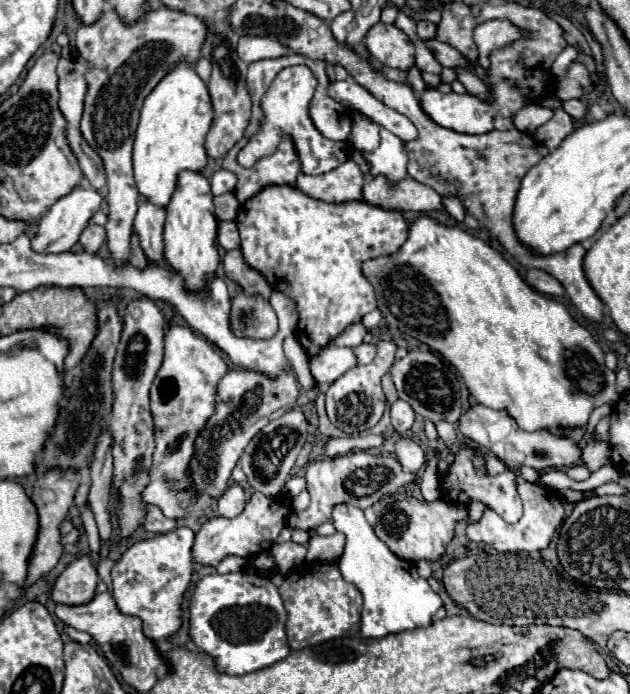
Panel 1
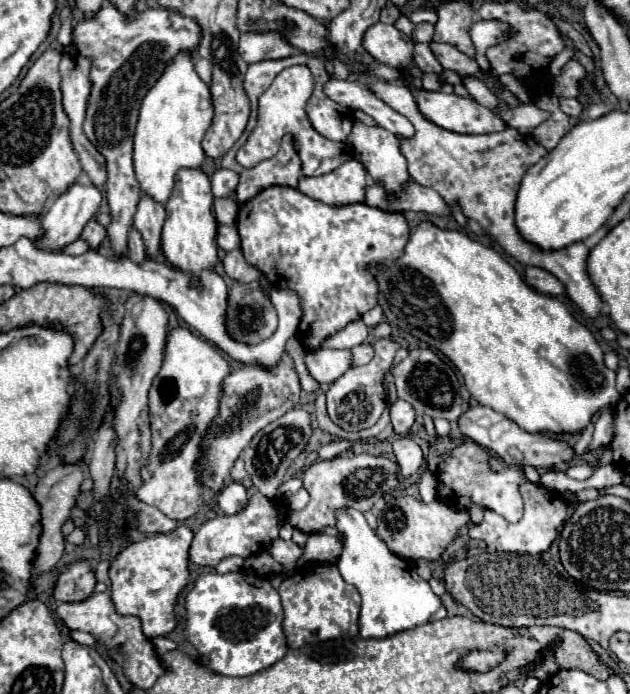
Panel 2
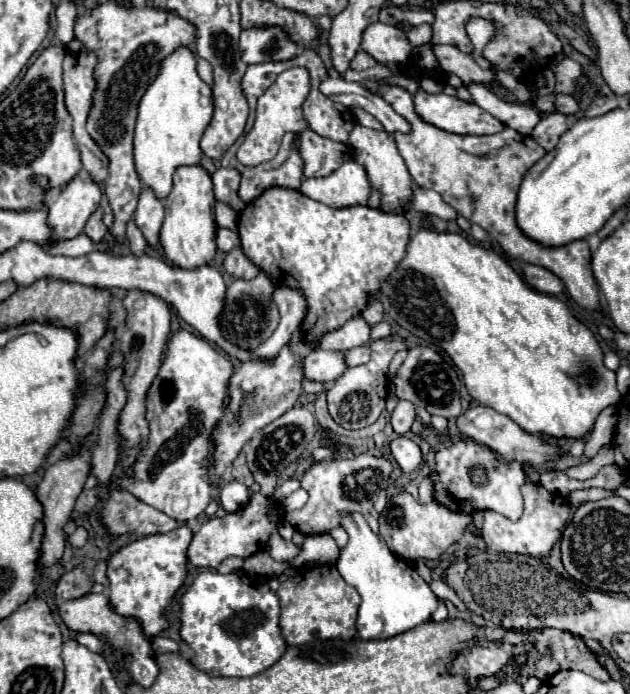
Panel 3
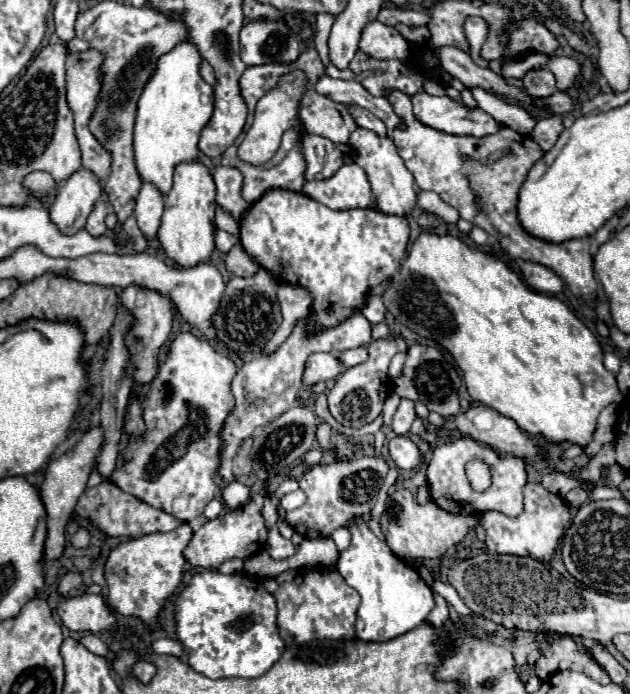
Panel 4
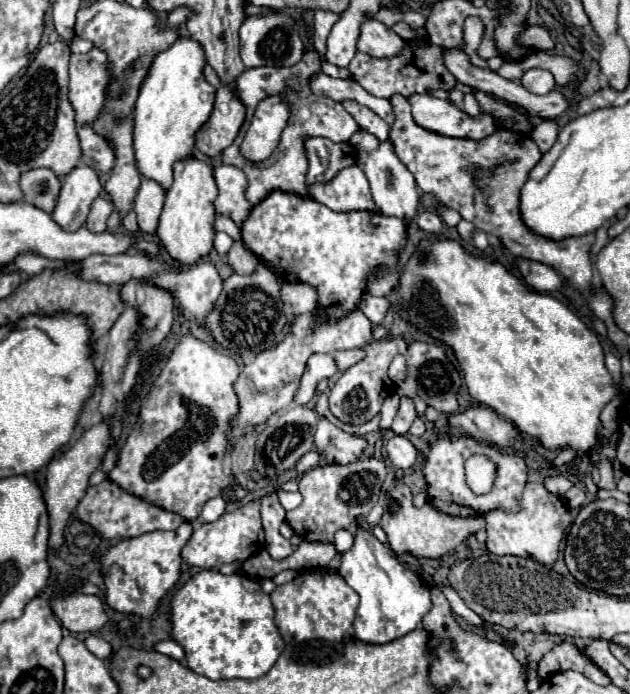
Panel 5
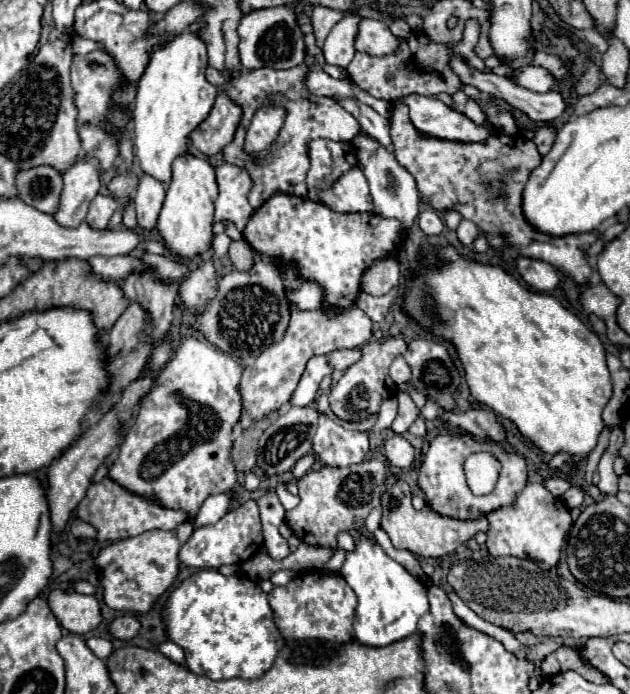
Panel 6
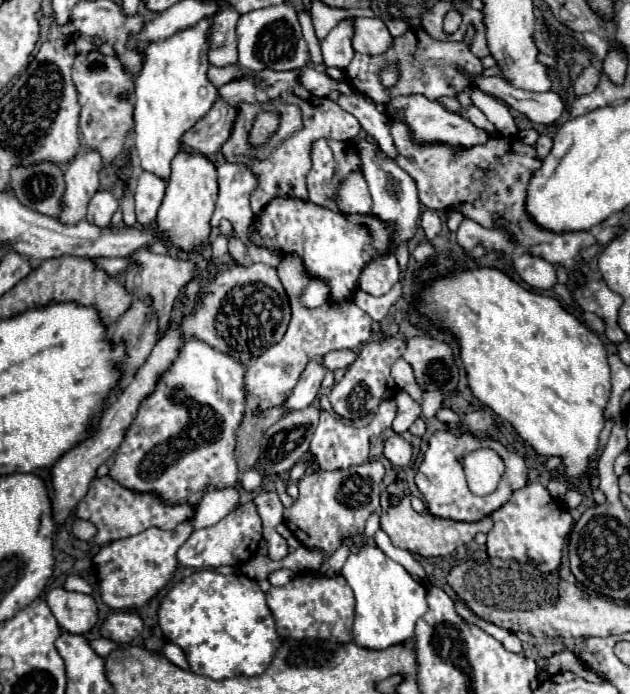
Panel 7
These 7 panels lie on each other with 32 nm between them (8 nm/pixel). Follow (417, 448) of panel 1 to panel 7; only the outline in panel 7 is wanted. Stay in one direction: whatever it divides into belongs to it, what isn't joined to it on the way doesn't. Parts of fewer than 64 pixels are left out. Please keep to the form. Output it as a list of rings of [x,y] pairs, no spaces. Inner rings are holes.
[[[396,434],[384,442],[384,456],[392,462],[392,466],[406,468],[412,464],[412,446]]]

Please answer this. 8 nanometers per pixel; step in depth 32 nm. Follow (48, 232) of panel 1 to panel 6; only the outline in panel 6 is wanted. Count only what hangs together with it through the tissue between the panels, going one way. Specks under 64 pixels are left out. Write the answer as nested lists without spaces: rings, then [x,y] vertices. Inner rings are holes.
[[[80,158],[78,164],[64,174],[64,190],[60,194],[58,212],[54,214],[58,224],[76,228],[76,224],[84,222],[92,196],[100,192],[98,172],[98,162],[94,158]]]

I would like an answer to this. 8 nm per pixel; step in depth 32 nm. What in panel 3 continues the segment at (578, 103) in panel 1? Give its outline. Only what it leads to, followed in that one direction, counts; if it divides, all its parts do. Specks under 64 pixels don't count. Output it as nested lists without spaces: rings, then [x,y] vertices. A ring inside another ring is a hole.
[[[564,94],[556,96],[556,108],[562,114],[578,114],[578,110],[580,110],[578,102],[572,96],[564,96]]]

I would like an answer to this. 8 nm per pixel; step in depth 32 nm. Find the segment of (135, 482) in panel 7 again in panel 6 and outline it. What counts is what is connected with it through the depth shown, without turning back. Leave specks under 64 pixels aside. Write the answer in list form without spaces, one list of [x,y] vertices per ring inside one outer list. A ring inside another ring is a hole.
[[[192,336],[182,338],[182,342],[180,342],[178,348],[174,350],[172,358],[168,360],[168,364],[166,364],[166,366],[160,370],[160,374],[156,376],[156,380],[154,380],[154,384],[152,384],[152,390],[140,400],[138,416],[136,416],[130,432],[126,434],[124,444],[118,448],[116,460],[114,460],[112,468],[108,470],[108,476],[110,476],[114,482],[118,482],[122,488],[126,488],[128,492],[132,492],[132,494],[148,496],[150,500],[160,500],[160,504],[164,504],[164,508],[184,508],[184,512],[188,512],[188,518],[190,518],[190,520],[196,518],[196,514],[200,512],[200,506],[204,504],[204,500],[206,500],[208,496],[222,494],[222,492],[230,492],[230,490],[236,486],[236,472],[234,472],[234,464],[232,464],[232,460],[230,460],[230,450],[232,450],[232,428],[234,428],[234,424],[238,422],[240,412],[242,412],[240,394],[238,394],[240,374],[242,374],[240,364],[236,364],[226,352],[220,352],[220,350],[216,350],[212,344],[200,342],[200,340],[192,338]]]

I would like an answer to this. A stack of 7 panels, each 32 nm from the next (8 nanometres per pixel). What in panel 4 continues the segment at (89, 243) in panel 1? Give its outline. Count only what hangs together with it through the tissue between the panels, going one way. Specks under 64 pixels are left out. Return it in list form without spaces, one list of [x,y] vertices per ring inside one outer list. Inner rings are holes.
[[[96,202],[92,214],[88,216],[86,228],[88,232],[92,232],[92,236],[104,236],[106,234],[106,224],[104,224],[104,216],[106,216],[106,204],[104,202]]]

